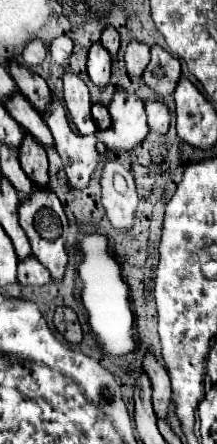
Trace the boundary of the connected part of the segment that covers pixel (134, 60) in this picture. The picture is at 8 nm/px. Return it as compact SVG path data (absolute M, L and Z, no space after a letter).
M129 41L127 45L127 53L125 53L125 63L127 63L127 71L131 77L143 75L143 69L149 63L149 47L141 41Z

